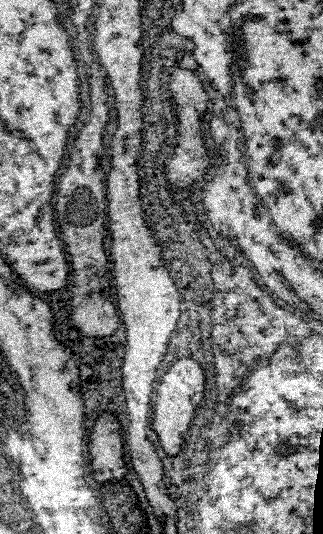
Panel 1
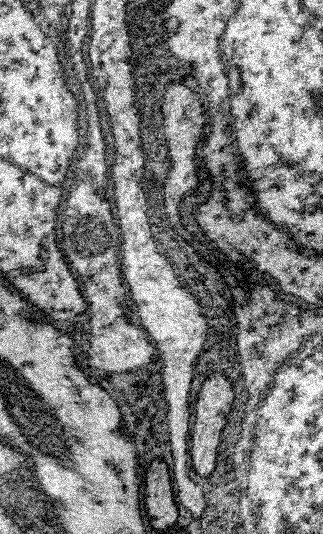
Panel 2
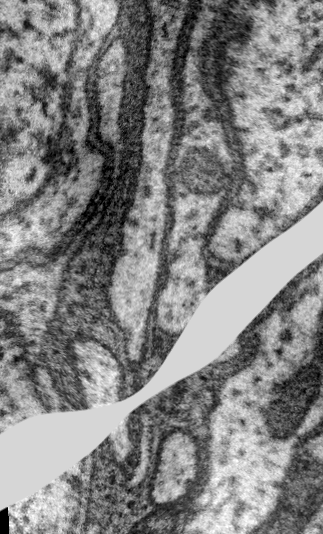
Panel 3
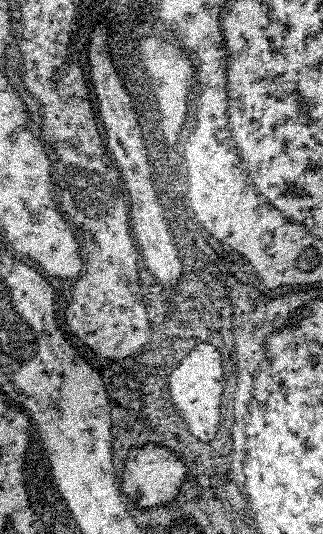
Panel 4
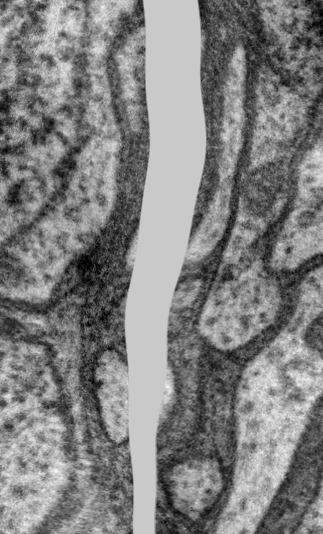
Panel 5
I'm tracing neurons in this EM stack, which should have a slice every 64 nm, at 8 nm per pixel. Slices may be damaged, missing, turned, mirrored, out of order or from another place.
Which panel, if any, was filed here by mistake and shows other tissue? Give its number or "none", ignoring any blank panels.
none

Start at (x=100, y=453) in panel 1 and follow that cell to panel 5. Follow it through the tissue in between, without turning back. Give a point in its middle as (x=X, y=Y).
(x=196, y=484)

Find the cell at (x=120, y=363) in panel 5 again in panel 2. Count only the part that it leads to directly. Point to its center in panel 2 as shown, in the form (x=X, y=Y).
(x=215, y=401)

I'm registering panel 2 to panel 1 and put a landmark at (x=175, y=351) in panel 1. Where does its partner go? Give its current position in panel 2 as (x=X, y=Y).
(x=210, y=370)

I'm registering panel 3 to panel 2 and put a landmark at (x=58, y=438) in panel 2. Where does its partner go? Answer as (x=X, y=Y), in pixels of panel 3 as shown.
(x=269, y=423)

